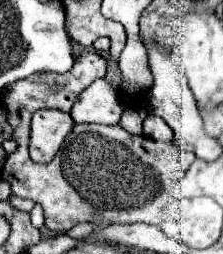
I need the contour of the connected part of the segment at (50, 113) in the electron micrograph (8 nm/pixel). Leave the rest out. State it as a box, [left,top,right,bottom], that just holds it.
[31,109,73,163]

